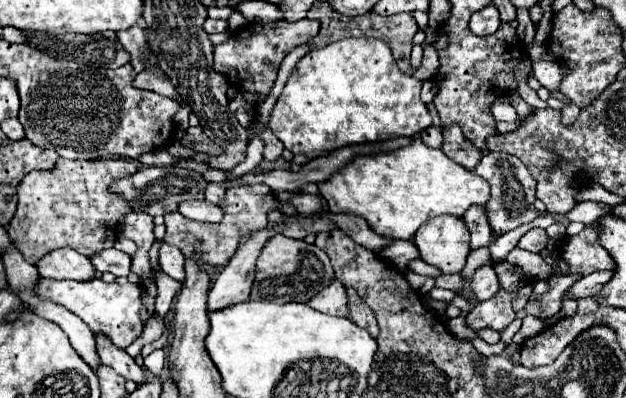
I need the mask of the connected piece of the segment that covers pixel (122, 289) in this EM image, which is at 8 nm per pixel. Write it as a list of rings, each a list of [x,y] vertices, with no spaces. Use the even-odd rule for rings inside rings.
[[[41,278],[39,280],[39,296],[41,298],[49,298],[61,306],[65,306],[67,310],[71,310],[73,314],[77,314],[89,328],[93,334],[105,334],[107,338],[111,338],[111,342],[125,350],[129,344],[133,344],[141,332],[143,332],[143,320],[139,318],[143,302],[141,302],[141,286],[139,284],[107,284],[99,278],[89,280],[89,282],[75,282],[75,280],[47,280]]]

